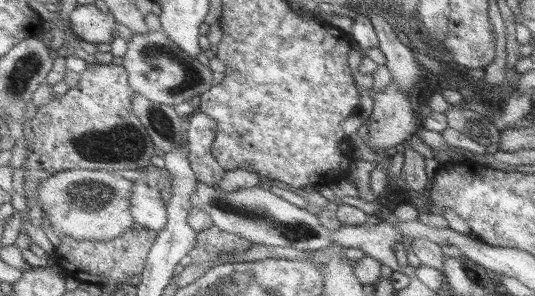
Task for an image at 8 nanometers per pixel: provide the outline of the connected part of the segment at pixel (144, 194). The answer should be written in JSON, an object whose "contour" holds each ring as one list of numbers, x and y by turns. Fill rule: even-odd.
{"contour":[[151,165,146,175,134,181,132,210,136,222,145,229,161,232,169,220,167,202,161,194,161,181,171,176,169,170]]}

